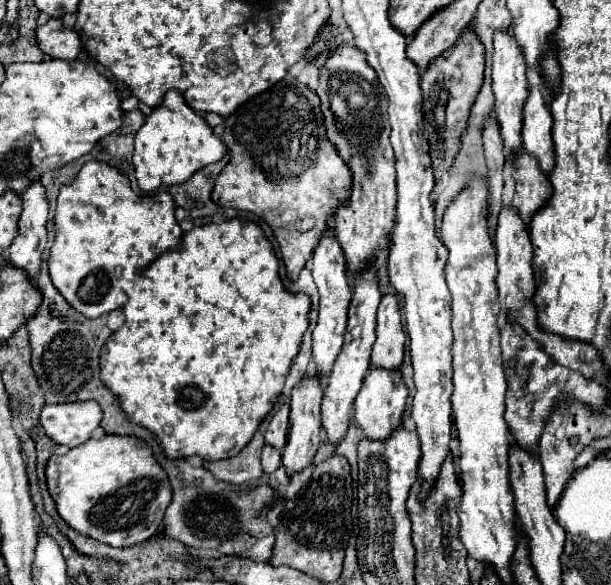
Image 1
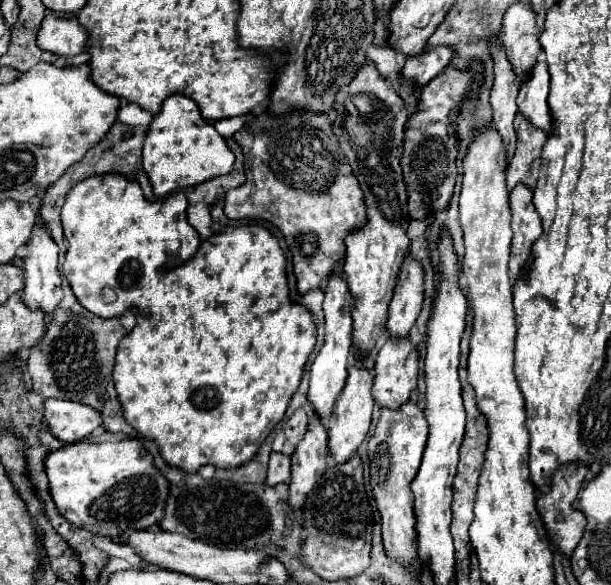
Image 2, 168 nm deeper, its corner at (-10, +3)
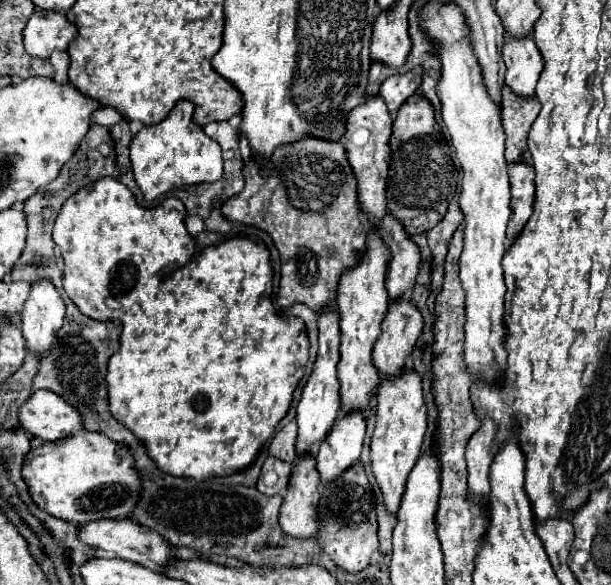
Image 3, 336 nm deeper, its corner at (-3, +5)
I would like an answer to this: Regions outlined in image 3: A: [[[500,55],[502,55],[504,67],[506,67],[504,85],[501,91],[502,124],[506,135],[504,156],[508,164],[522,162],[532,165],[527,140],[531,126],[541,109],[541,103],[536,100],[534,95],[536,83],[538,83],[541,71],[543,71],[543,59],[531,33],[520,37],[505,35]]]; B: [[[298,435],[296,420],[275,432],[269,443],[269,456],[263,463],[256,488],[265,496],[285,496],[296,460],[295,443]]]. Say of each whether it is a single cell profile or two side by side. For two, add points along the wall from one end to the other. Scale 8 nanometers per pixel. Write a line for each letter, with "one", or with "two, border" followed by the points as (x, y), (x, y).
A: two, border (504, 84), (517, 94), (525, 97), (533, 96)
B: two, border (269, 456), (272, 455), (293, 464)

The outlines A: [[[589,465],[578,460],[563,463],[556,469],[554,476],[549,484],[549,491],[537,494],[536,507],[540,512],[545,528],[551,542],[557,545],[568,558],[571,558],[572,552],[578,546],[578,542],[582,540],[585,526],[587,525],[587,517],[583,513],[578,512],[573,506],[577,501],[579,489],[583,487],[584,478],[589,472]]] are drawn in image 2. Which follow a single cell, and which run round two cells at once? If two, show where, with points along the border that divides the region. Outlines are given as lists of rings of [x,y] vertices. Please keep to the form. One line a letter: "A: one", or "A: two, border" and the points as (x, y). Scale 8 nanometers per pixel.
A: one

